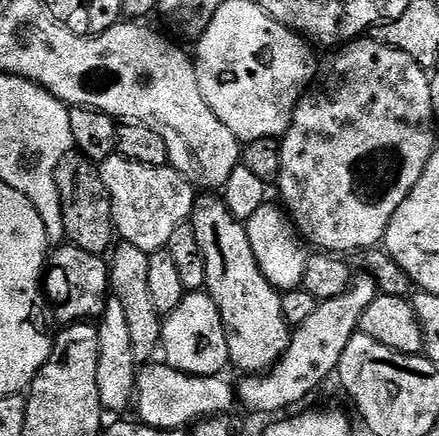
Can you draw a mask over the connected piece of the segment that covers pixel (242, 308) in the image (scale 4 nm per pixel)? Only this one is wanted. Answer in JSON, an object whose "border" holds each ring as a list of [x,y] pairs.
{"border":[[[201,198],[192,208],[190,222],[194,229],[194,237],[198,237],[198,249],[202,249],[206,265],[206,293],[214,301],[222,317],[231,366],[236,366],[244,375],[267,373],[286,353],[290,338],[288,322],[282,317],[281,292],[272,287],[270,281],[261,273],[245,224],[229,213],[223,198]]]}

